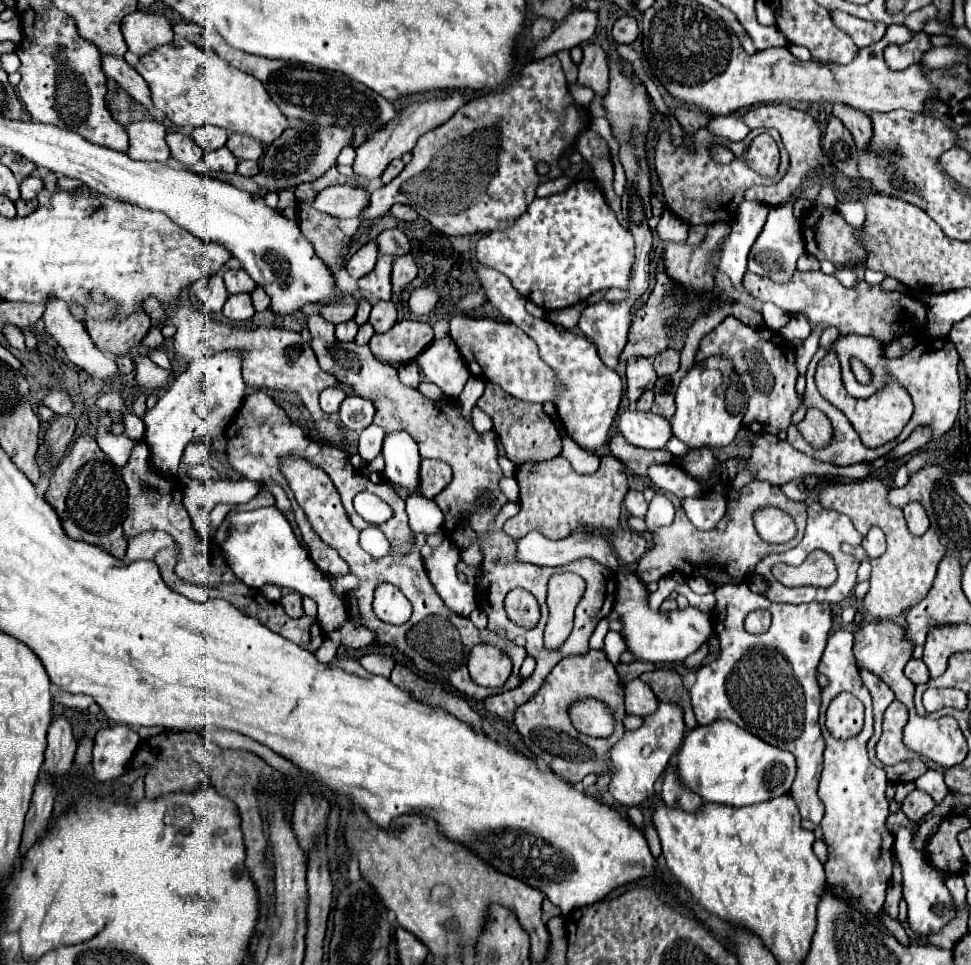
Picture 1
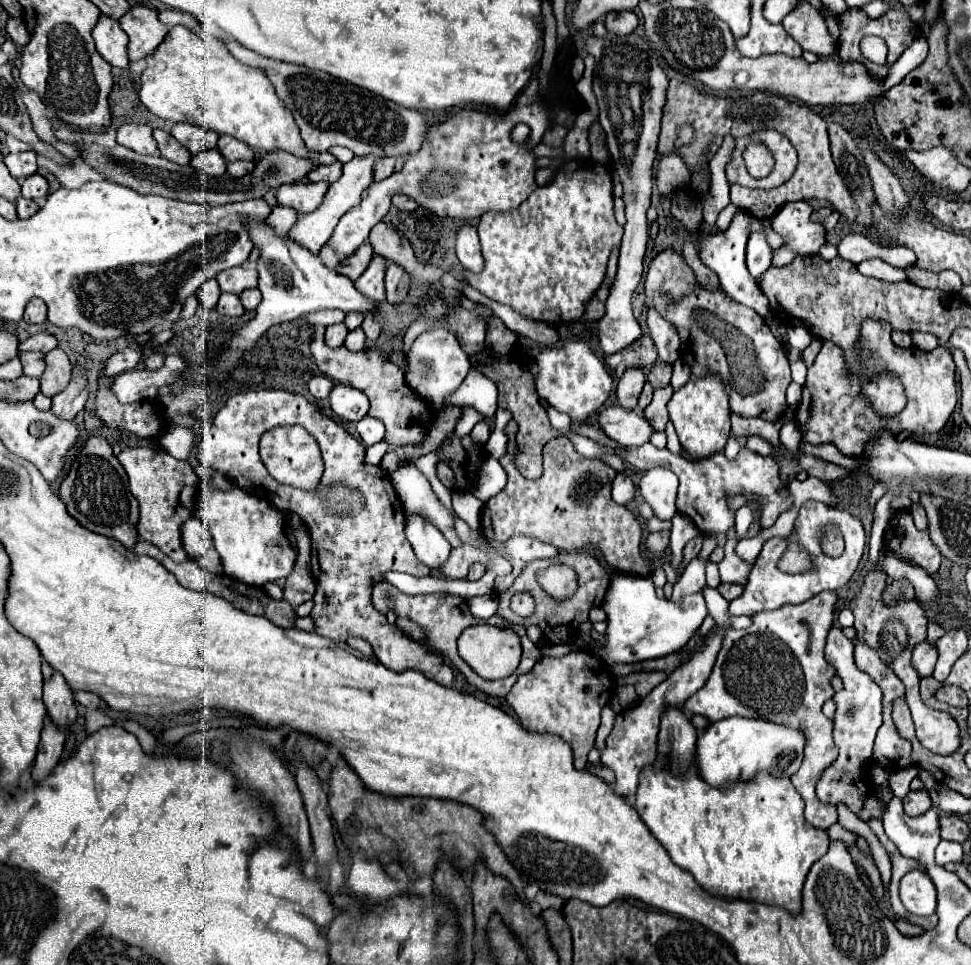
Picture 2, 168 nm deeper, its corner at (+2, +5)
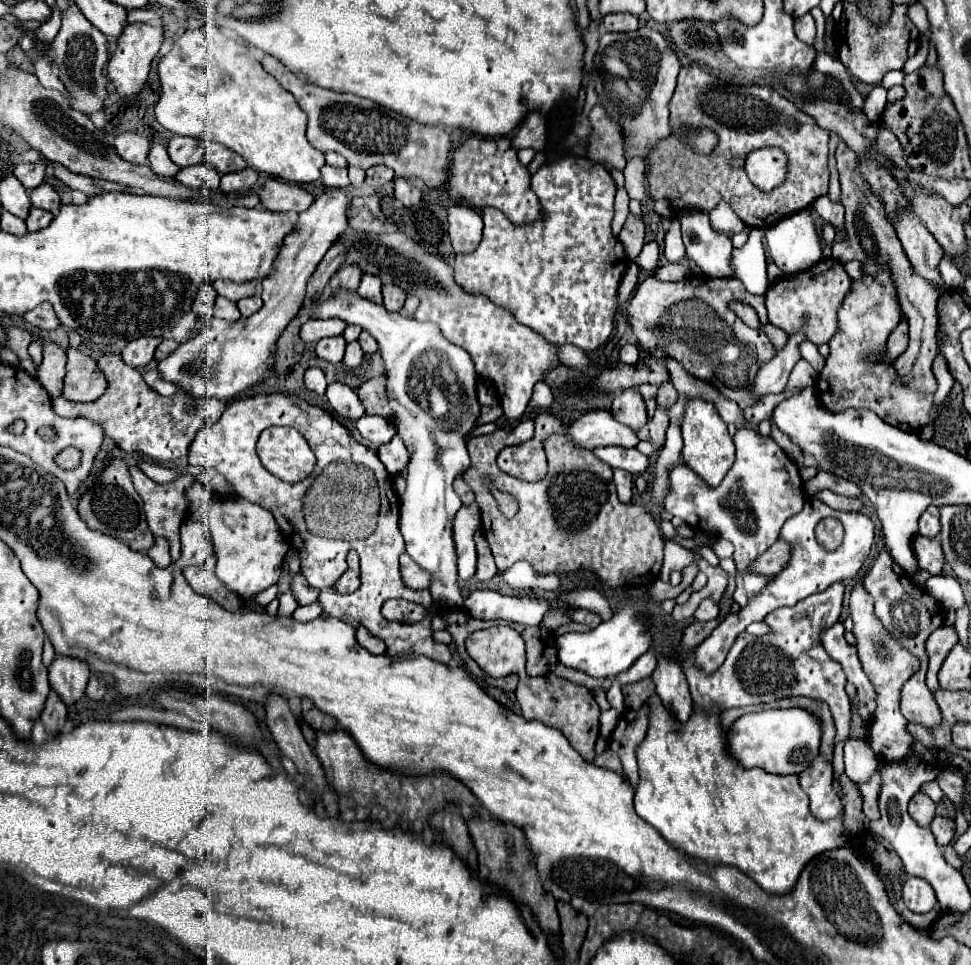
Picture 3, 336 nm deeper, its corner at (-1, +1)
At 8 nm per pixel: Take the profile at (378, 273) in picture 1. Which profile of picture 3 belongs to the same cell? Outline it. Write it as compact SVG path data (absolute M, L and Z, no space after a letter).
M365 273L363 279L361 279L361 285L359 285L357 293L359 293L361 297L373 301L373 303L381 303L381 301L383 301L383 297L381 297L381 285L383 285L383 283L381 283L381 279L379 279L377 275Z

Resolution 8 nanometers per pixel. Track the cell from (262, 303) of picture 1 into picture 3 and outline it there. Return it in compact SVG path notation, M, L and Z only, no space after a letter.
M253 295L253 297L247 297L247 299L237 301L237 307L239 307L239 311L241 311L243 317L249 317L249 315L257 313L263 307L263 301L261 301L259 295Z

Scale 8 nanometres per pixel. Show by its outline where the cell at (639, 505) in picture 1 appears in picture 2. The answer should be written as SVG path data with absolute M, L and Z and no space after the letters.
M618 473L612 481L612 499L618 503L618 505L628 505L632 499L634 499L634 483L628 475L624 473Z

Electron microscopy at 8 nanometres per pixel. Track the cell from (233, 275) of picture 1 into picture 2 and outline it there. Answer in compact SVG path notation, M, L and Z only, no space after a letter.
M234 267L234 269L226 269L216 277L218 285L222 291L226 293L236 293L240 295L246 289L254 289L258 285L258 273L252 269L244 269L244 267Z

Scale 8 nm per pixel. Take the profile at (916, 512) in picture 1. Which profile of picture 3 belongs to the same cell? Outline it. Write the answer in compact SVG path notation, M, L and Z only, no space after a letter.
M923 513L921 519L919 519L919 535L925 535L925 537L935 537L939 533L941 525L939 525L939 519L929 515L929 513Z

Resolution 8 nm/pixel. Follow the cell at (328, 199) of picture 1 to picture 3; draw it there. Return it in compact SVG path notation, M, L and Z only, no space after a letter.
M267 179L259 191L259 197L261 205L275 213L301 213L307 211L307 207L311 207L315 201L315 197L307 189L279 179Z

